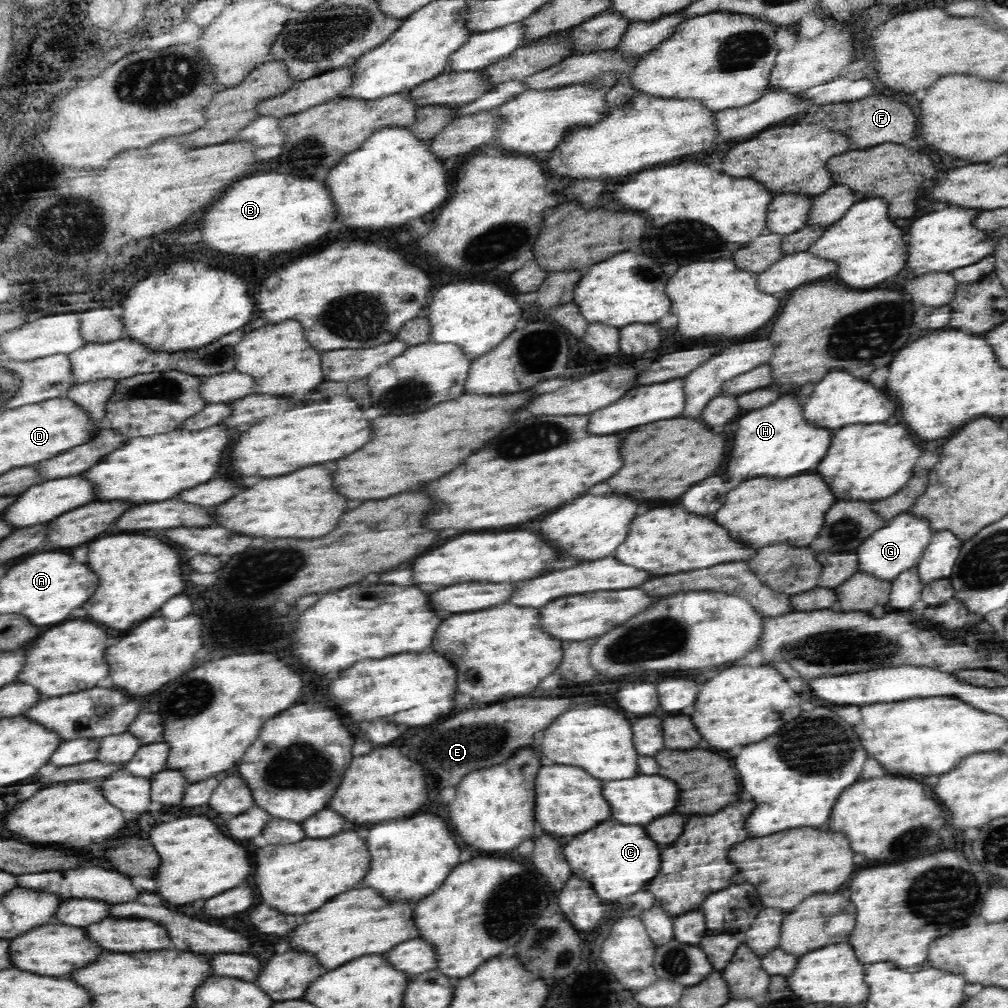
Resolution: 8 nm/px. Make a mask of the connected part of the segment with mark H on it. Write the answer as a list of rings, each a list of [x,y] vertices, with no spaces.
[[[792,393],[782,394],[770,406],[736,416],[740,420],[732,434],[730,452],[724,462],[726,476],[740,476],[742,480],[770,476],[784,480],[814,470],[826,454],[833,432],[810,427],[802,417],[802,405],[794,402],[793,396]]]

